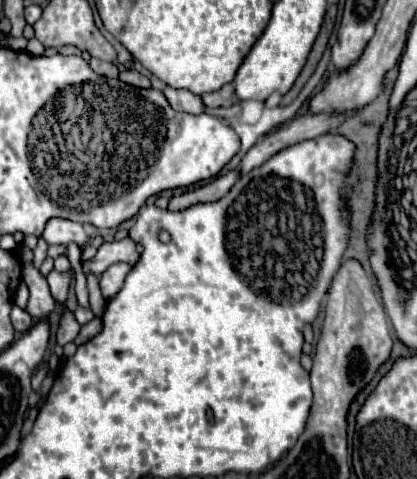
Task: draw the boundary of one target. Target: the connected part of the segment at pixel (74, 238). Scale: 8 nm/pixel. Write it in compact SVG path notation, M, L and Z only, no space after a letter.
M51 218L45 226L43 232L43 240L47 244L77 244L79 248L83 248L89 242L89 236L83 228L83 224L79 222L71 222L71 220L63 220L63 218Z

